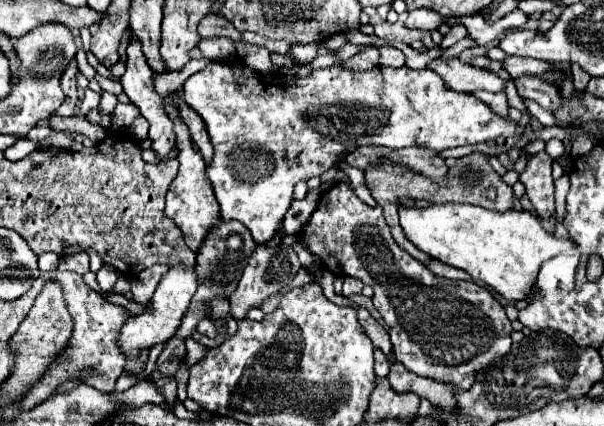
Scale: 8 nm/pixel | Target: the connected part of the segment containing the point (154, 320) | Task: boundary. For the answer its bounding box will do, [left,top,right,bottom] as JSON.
[119,268,197,374]

